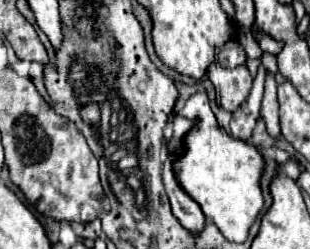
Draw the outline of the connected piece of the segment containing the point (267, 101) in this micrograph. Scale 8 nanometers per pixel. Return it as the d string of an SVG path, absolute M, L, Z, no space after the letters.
M267 72L267 80L265 80L265 96L263 96L263 104L261 104L261 116L265 120L269 136L279 138L281 128L279 128L279 106L277 106L277 82L271 72Z

